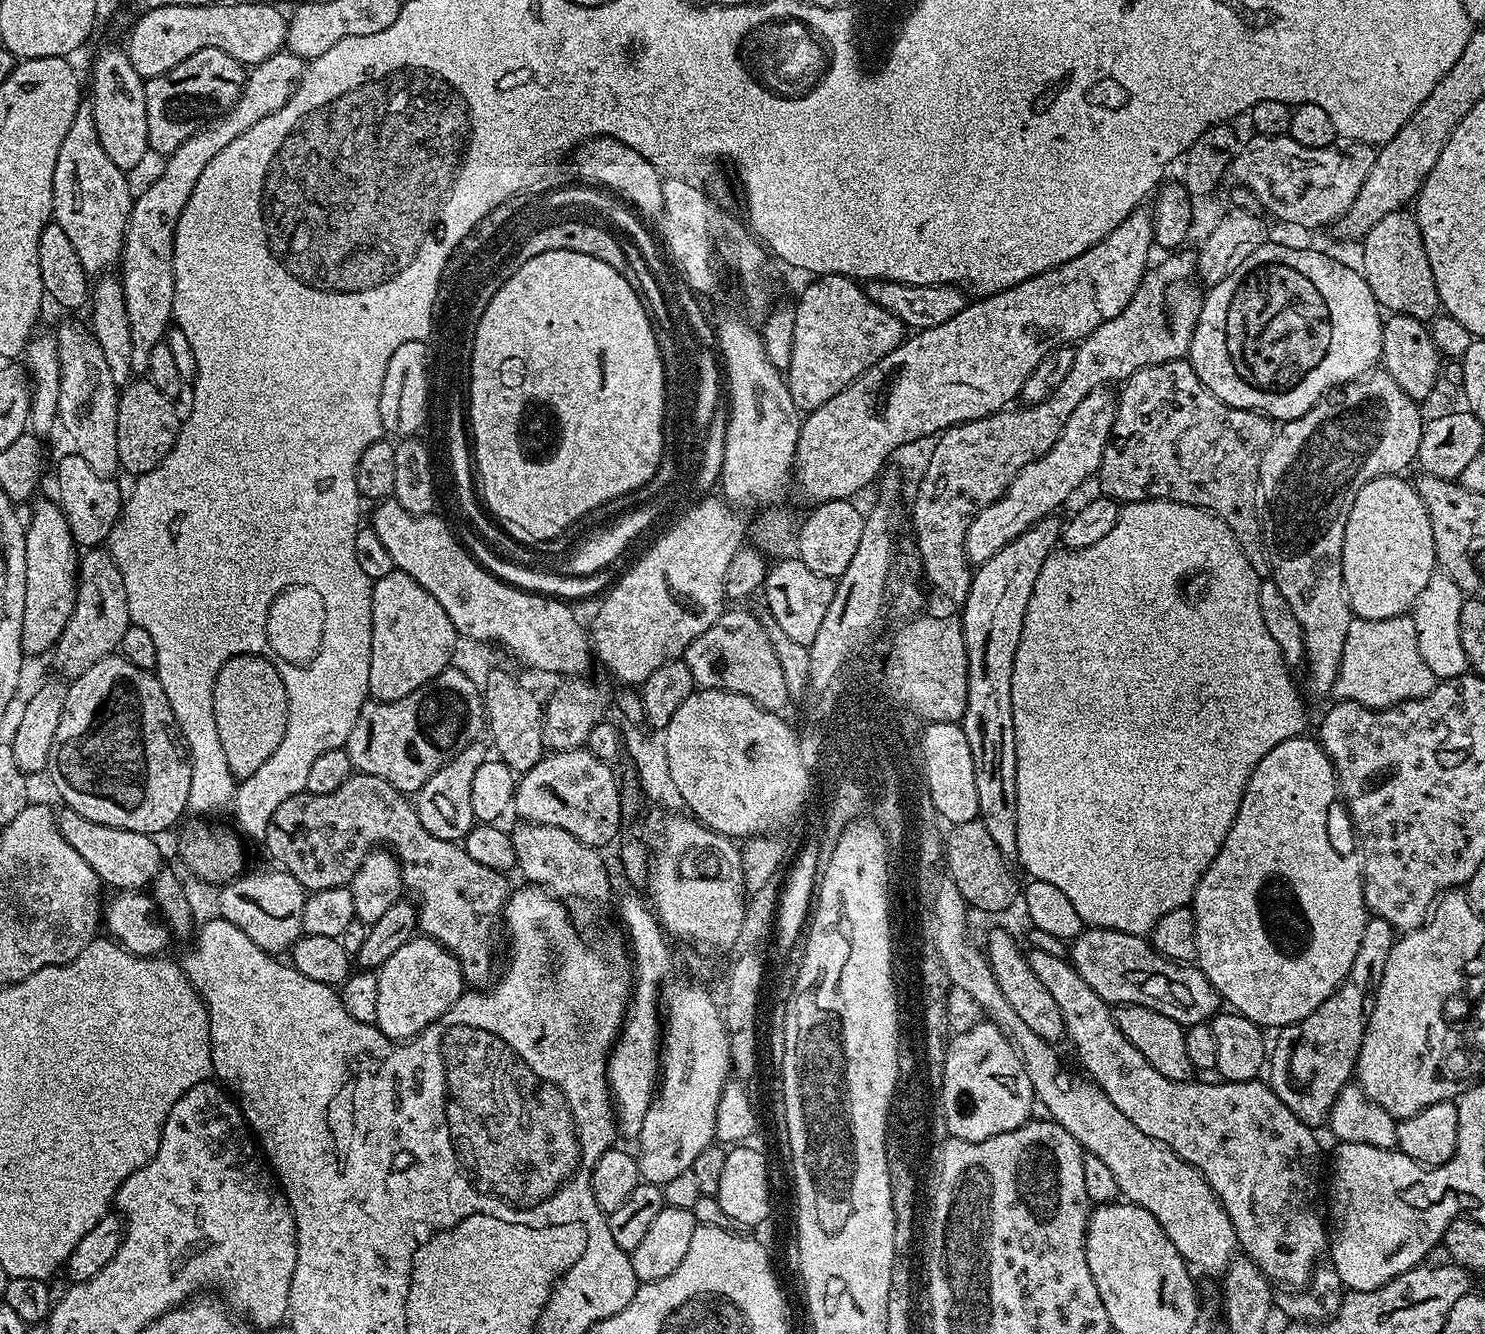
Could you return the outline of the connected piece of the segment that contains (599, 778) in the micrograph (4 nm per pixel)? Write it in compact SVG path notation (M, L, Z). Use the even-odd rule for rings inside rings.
M586 747L571 748L565 752L549 751L536 765L519 777L516 786L514 812L519 819L533 824L558 826L562 830L570 830L574 838L586 842L591 848L603 849L620 832L620 790L621 785L616 784L616 776L612 773L613 765L599 760Z

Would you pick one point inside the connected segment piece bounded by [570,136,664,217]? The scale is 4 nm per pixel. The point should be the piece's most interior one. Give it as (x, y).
(620, 170)

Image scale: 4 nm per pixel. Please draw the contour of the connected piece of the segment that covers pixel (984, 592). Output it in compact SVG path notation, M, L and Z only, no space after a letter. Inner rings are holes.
M1053 514L1044 517L1043 520L1027 528L1018 538L1014 538L1006 546L1002 546L1002 550L998 550L998 554L994 554L994 558L986 558L986 562L982 562L972 573L972 581L970 582L970 590L968 596L962 605L964 616L959 617L960 629L964 635L964 645L966 646L966 666L968 667L968 681L966 682L966 710L964 711L964 719L962 727L966 734L966 742L970 742L970 754L974 758L974 786L978 790L978 810L980 811L979 820L982 826L986 826L986 830L990 833L990 838L994 838L994 846L998 846L998 850L1005 858L1015 857L1018 850L1018 786L1016 785L1016 743L1014 742L1014 710L1010 702L1010 682L1014 674L1014 654L1018 650L1018 642L1022 636L1022 626L1026 616L1026 606L1030 600L1030 594L1034 588L1034 582L1038 576L1038 570L1042 568L1042 562L1052 555L1054 549L1060 544L1060 529L1062 520L1059 515Z

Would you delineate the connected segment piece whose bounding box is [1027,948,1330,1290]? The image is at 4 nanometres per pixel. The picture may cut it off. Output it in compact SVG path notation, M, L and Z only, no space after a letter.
M1032 948L1027 953L1027 957L1030 962L1030 970L1034 970L1034 974L1041 979L1042 986L1046 986L1046 990L1050 990L1050 995L1057 1003L1058 1010L1062 1010L1067 1039L1069 1041L1072 1039L1072 1044L1076 1047L1076 1056L1080 1059L1081 1066L1089 1072L1085 1073L1090 1077L1092 1083L1104 1091L1106 1098L1110 1098L1110 1102L1114 1102L1114 1106L1118 1106L1118 1110L1122 1110L1122 1114L1126 1114L1126 1118L1130 1118L1130 1122L1134 1122L1134 1126L1138 1126L1138 1130L1142 1130L1142 1134L1146 1134L1158 1142L1162 1142L1166 1147L1172 1148L1178 1154L1178 1158L1182 1158L1187 1164L1194 1166L1204 1175L1206 1182L1212 1187L1214 1194L1225 1208L1226 1214L1230 1216L1230 1222L1233 1223L1236 1231L1236 1242L1239 1251L1253 1260L1273 1285L1283 1286L1288 1290L1303 1289L1321 1263L1322 1257L1320 1255L1323 1252L1325 1255L1330 1244L1330 1232L1326 1227L1325 1217L1322 1215L1321 1209L1320 1212L1316 1209L1316 1199L1319 1196L1321 1199L1322 1196L1322 1180L1320 1184L1320 1144L1316 1141L1315 1134L1312 1133L1315 1131L1309 1125L1303 1124L1290 1110L1290 1106L1286 1106L1286 1102L1282 1102L1282 1098L1278 1098L1278 1094L1274 1094L1274 1090L1259 1079L1247 1080L1246 1082L1196 1084L1195 1079L1171 1080L1162 1074L1158 1074L1158 1070L1154 1070L1154 1066L1150 1066L1150 1062L1146 1062L1146 1058L1142 1058L1142 1054L1138 1054L1138 1046L1131 1044L1126 1038L1126 1034L1122 1034L1122 1030L1116 1025L1113 1009L1105 1000L1098 998L1098 994L1094 994L1094 990L1090 986L1086 986L1086 982L1082 982L1078 970L1074 970L1071 963L1064 956L1046 954L1046 950Z

